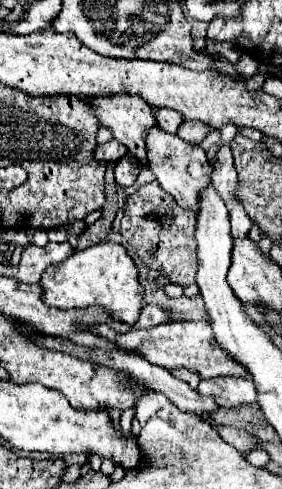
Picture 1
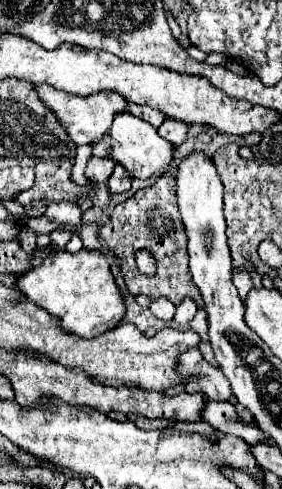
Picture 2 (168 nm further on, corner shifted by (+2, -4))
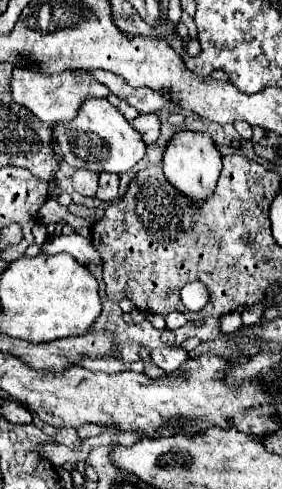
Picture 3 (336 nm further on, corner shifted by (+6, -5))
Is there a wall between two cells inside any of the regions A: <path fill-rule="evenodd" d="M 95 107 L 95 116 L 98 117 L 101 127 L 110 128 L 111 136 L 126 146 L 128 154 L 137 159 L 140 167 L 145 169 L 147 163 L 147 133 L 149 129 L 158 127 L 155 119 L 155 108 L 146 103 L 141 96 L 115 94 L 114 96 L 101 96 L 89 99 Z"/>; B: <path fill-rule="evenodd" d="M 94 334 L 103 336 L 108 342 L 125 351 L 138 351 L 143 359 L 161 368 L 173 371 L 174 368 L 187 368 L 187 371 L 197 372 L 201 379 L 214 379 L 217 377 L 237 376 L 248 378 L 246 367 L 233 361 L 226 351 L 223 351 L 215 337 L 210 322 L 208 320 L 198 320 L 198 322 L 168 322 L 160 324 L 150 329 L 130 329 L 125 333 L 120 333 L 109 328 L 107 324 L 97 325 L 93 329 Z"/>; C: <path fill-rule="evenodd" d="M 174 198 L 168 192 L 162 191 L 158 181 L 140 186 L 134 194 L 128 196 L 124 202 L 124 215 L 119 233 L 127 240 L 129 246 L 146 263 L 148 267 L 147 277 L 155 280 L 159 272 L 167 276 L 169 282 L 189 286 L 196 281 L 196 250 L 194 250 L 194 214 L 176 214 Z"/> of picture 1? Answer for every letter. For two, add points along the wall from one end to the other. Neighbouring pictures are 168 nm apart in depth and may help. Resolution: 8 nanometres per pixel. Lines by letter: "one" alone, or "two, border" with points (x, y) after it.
A: one
B: one
C: one

